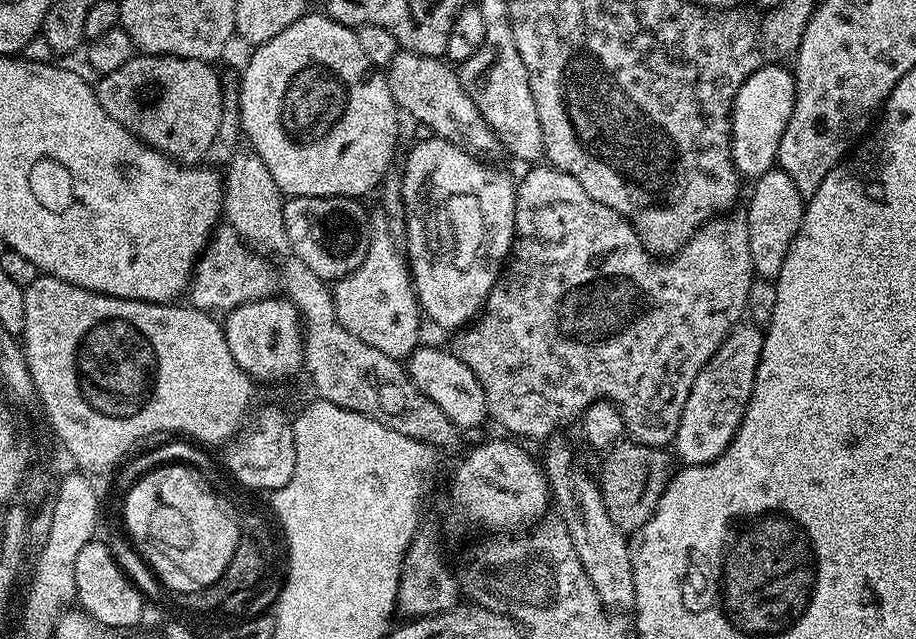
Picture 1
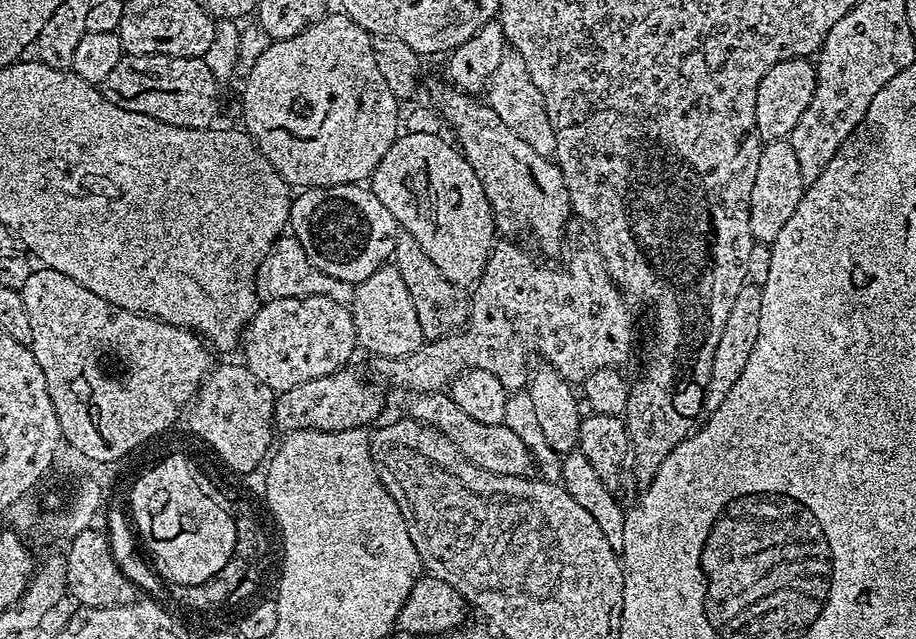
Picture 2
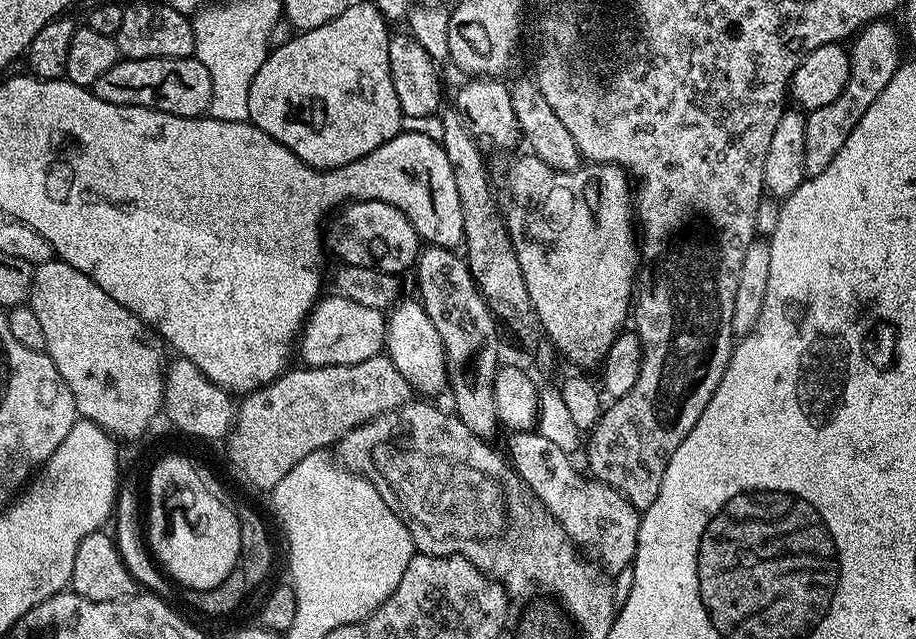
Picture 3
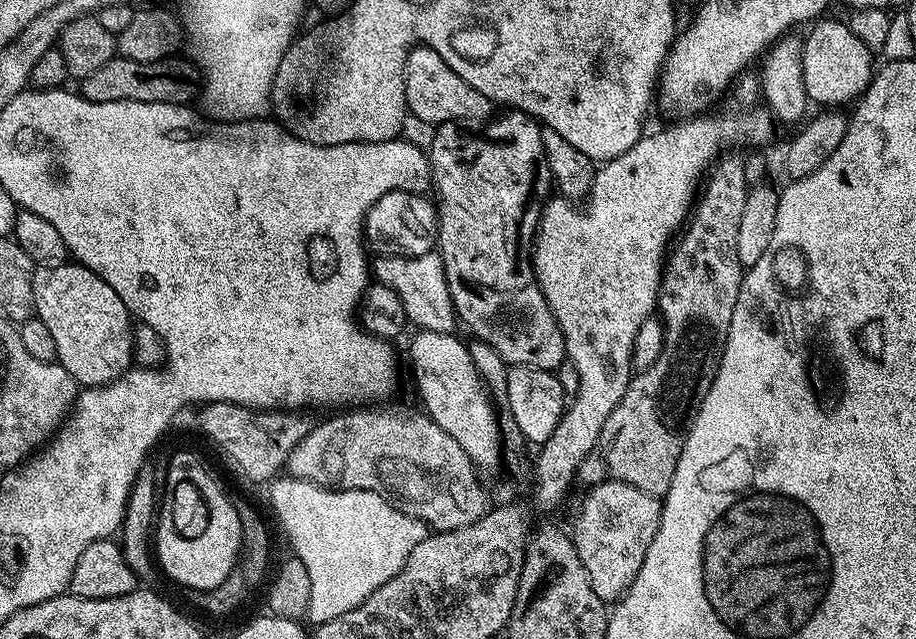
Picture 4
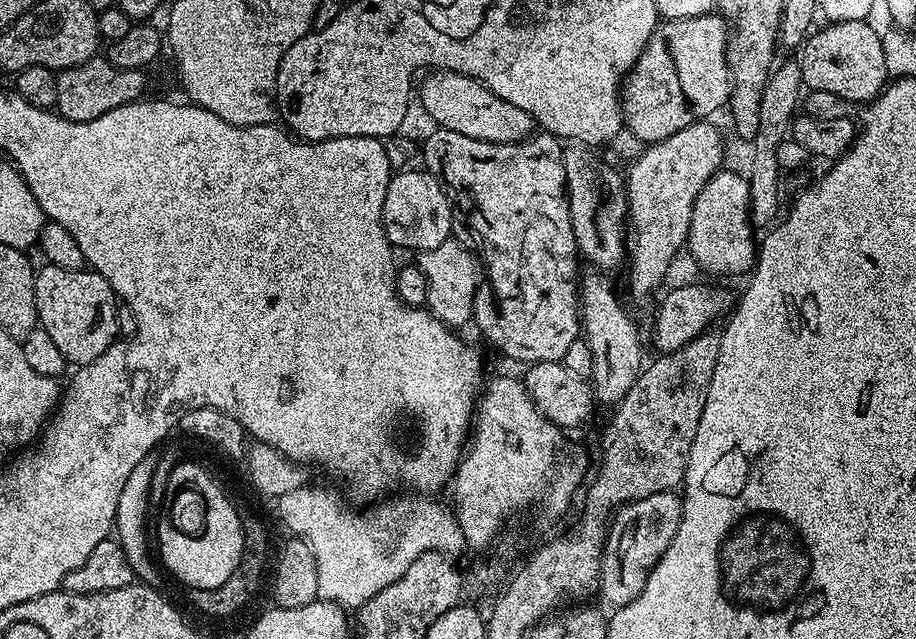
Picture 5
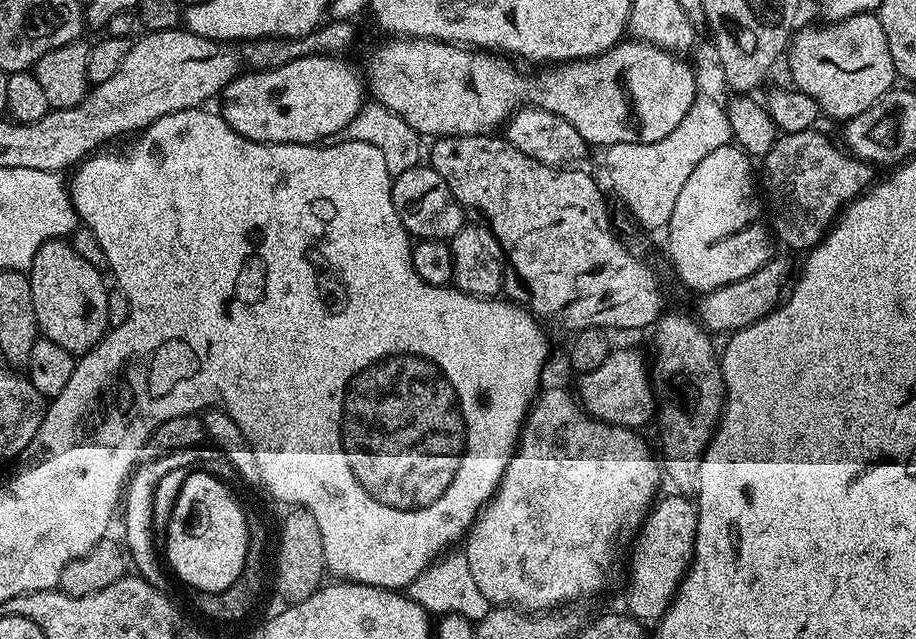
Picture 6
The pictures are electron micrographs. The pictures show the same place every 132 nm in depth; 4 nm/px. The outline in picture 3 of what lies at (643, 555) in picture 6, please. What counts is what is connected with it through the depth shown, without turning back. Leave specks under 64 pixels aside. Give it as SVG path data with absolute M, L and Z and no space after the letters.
M536 431L512 432L509 435L506 456L512 469L524 481L529 493L546 506L573 540L589 540L596 547L599 563L609 573L615 574L623 568L625 571L636 557L641 513L610 485L601 484L595 478L583 480L576 473L571 458L550 437Z

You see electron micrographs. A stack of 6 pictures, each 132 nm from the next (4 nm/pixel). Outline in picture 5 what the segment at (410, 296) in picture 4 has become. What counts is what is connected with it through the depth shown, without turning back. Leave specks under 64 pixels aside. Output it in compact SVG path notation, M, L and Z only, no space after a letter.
M450 238L442 242L442 246L421 252L418 256L422 274L426 274L426 307L434 318L453 330L460 330L467 320L469 323L473 319L474 309L477 307L476 291L480 284L482 288L482 264L477 253L473 252L463 248L456 238Z

